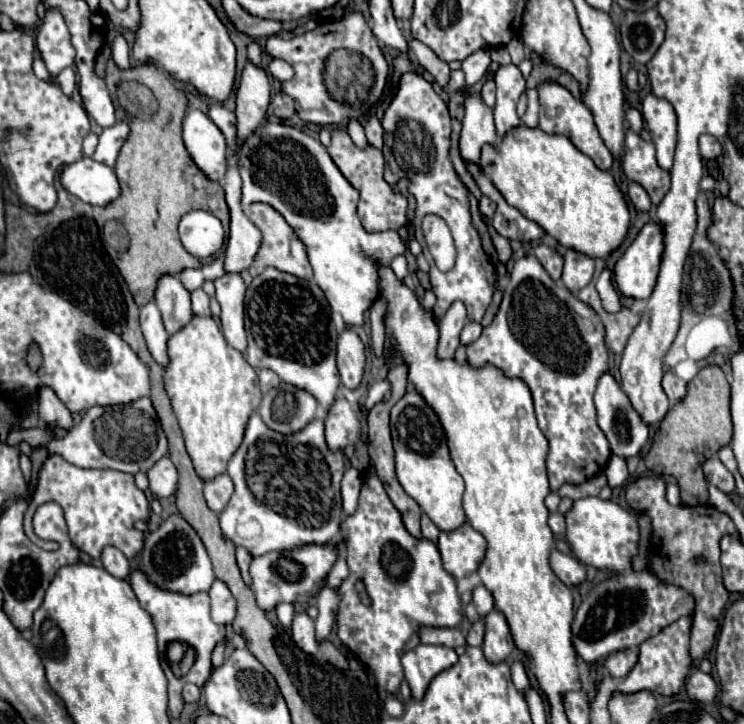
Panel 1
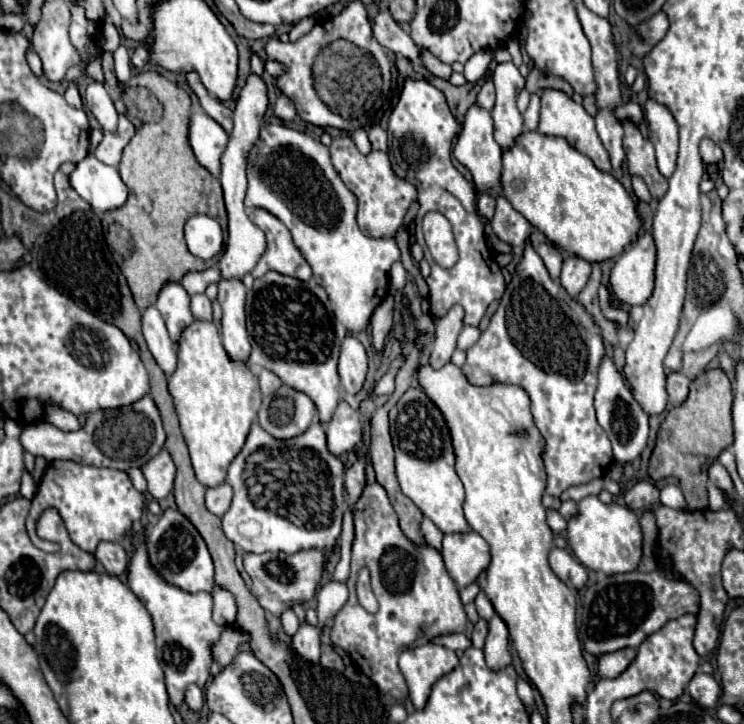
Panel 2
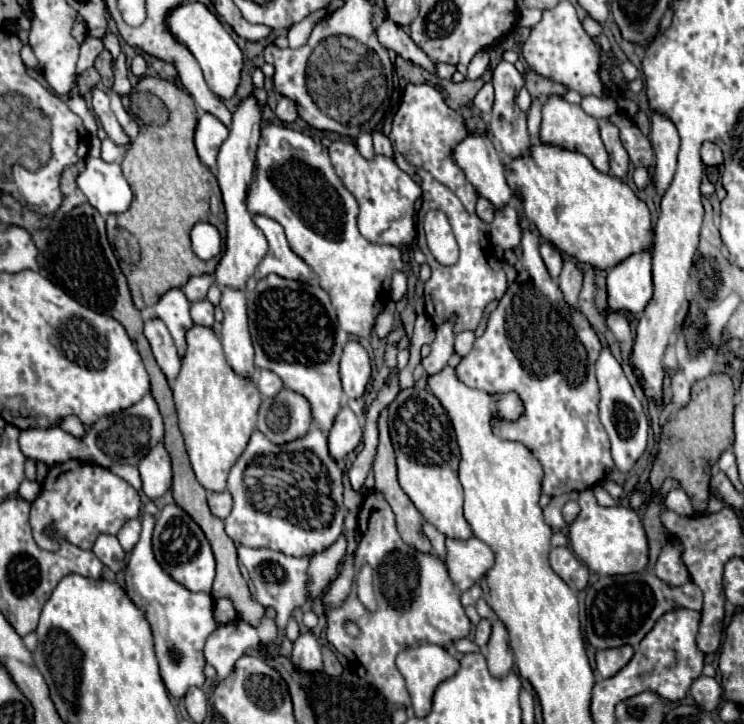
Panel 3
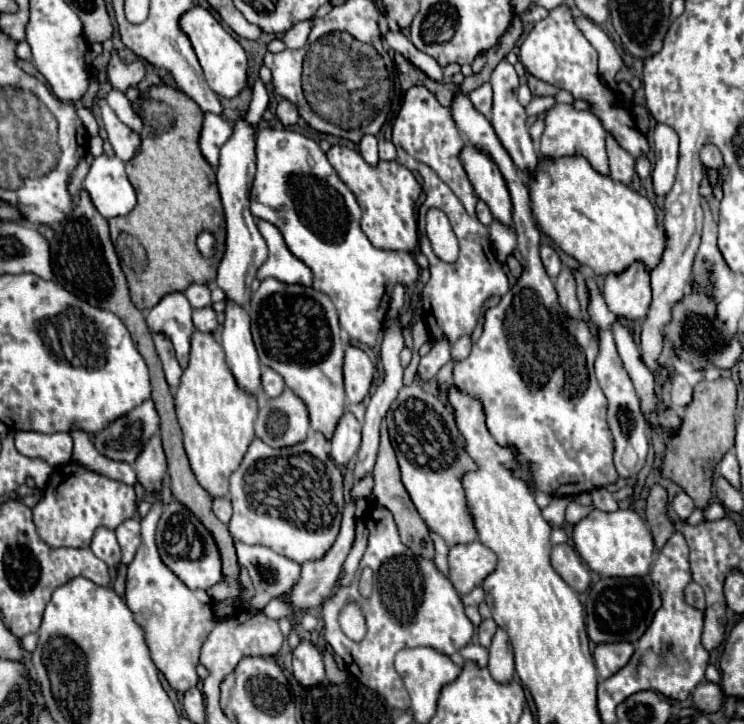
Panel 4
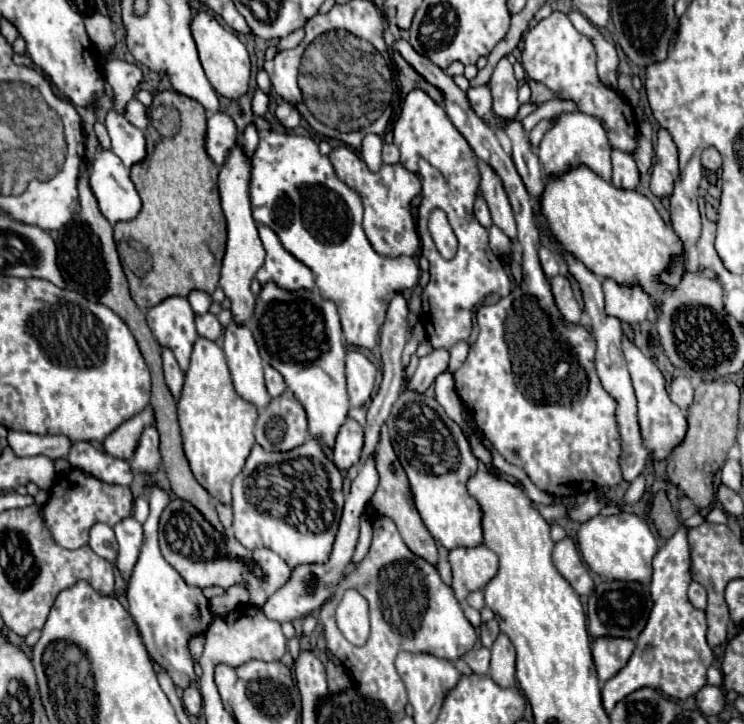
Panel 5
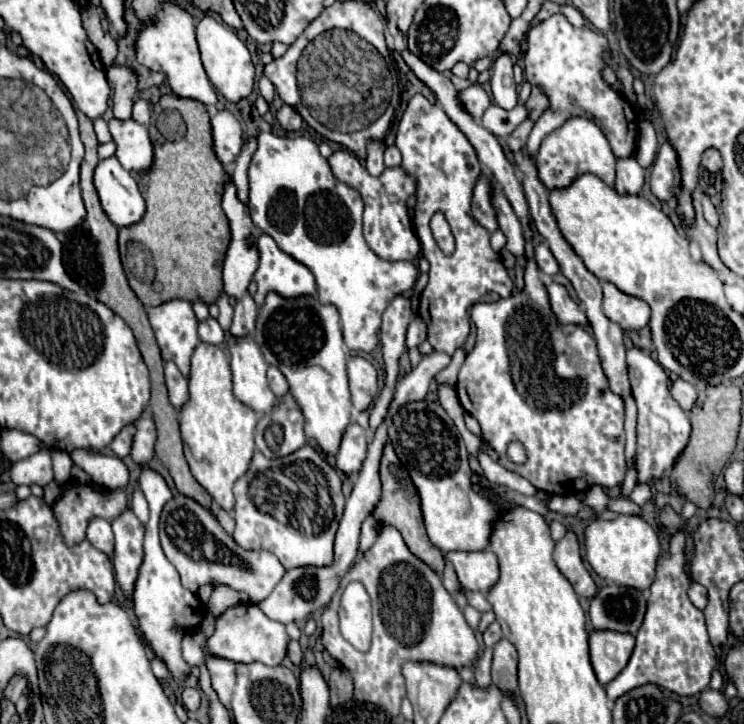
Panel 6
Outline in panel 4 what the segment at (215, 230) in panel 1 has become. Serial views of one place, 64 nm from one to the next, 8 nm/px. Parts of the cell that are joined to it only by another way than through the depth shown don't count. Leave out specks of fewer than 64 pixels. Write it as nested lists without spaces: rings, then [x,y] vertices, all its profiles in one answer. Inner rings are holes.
[[[202,230],[198,234],[198,238],[196,238],[196,246],[198,246],[200,254],[204,258],[208,258],[208,256],[216,254],[216,236],[212,232],[208,232],[208,230]]]

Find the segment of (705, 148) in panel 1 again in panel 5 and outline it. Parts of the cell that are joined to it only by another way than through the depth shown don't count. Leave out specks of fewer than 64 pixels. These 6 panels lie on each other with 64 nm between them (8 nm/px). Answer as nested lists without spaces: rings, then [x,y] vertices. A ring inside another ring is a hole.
[[[712,146],[706,148],[706,150],[702,152],[702,164],[704,164],[704,168],[716,172],[716,170],[722,166],[722,156],[720,156],[720,152],[718,152],[716,148],[712,148]]]

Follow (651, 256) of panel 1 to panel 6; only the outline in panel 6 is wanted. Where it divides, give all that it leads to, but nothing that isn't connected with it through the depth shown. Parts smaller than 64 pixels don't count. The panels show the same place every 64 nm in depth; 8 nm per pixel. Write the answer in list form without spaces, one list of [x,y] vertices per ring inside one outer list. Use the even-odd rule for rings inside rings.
[[[602,282],[604,314],[624,330],[640,330],[650,320],[650,306],[636,296],[620,292],[612,282]]]

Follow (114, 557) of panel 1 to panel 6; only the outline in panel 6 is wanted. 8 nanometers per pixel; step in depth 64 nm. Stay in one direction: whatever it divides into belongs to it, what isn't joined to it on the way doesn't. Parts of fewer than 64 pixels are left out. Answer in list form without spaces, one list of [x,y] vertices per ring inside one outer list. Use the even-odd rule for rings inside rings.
[[[94,518],[90,524],[88,524],[88,532],[86,532],[90,544],[104,552],[106,556],[112,556],[114,552],[114,534],[112,534],[112,526],[110,522],[102,520],[102,518]]]

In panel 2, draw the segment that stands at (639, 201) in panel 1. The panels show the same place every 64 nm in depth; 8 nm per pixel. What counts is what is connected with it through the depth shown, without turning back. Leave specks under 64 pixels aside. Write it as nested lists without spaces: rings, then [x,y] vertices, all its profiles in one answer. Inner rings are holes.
[[[632,176],[632,188],[634,188],[634,194],[640,202],[650,202],[650,194],[648,194],[648,188],[644,184],[644,180],[640,180],[640,176]]]

